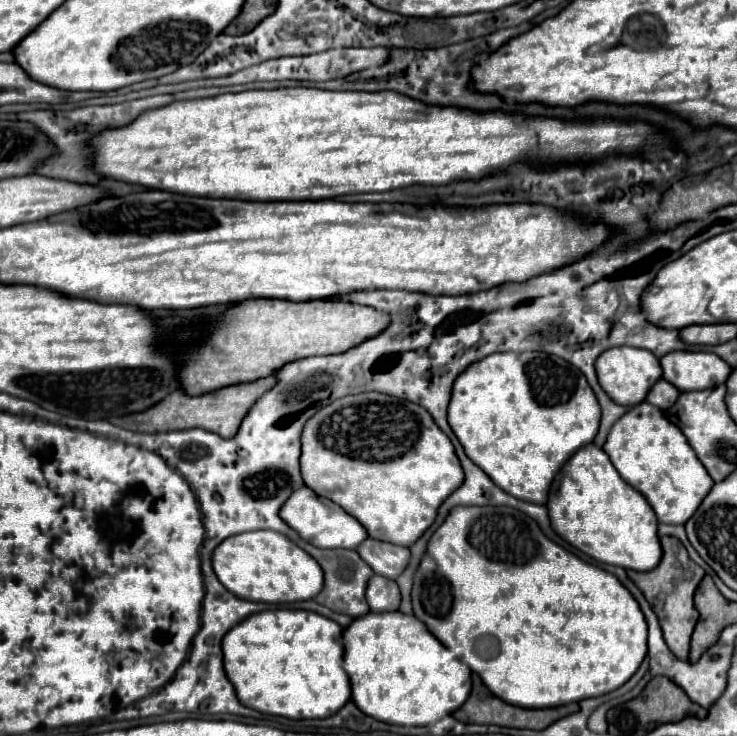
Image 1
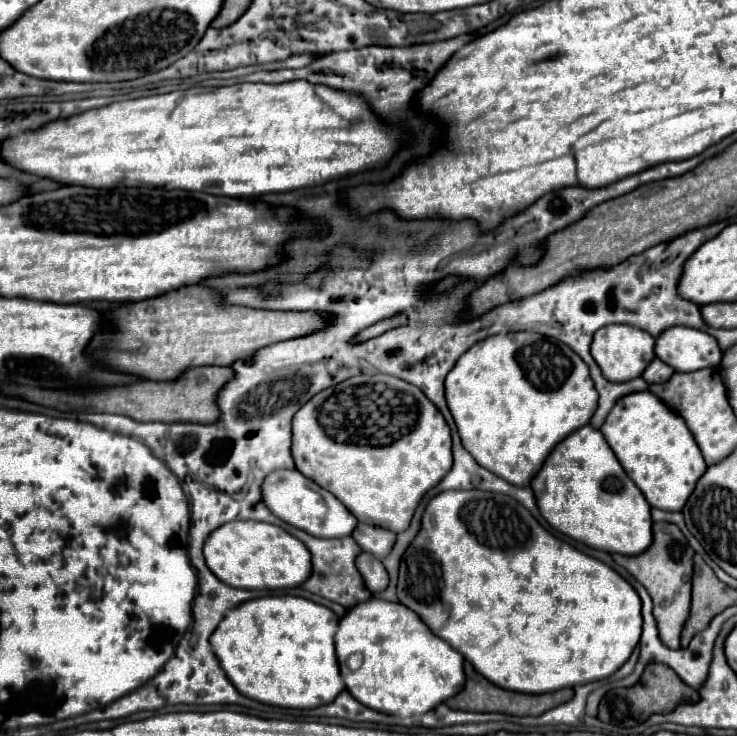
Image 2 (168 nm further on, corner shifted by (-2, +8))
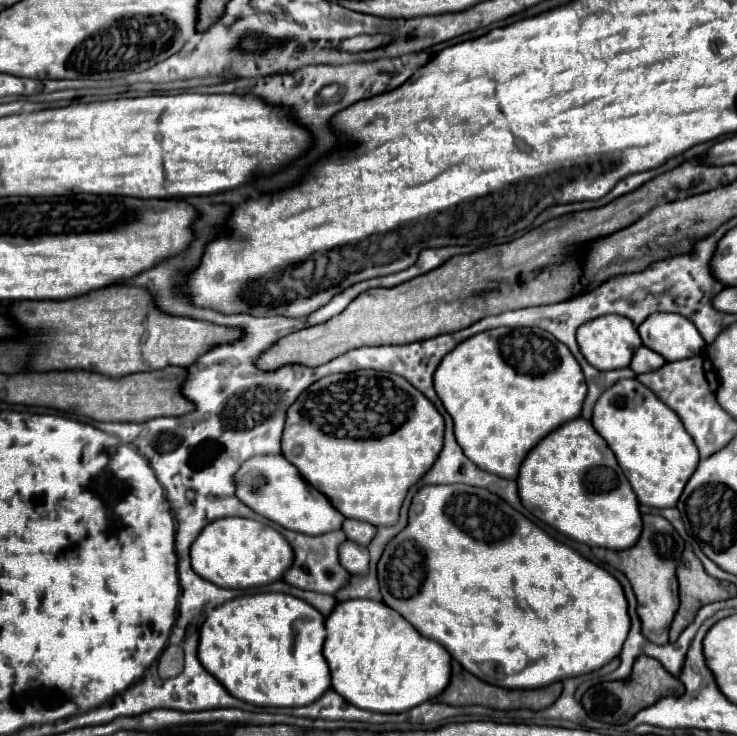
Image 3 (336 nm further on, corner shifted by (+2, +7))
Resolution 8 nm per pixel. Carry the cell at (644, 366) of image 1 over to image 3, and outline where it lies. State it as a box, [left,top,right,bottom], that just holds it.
[577,315,641,371]

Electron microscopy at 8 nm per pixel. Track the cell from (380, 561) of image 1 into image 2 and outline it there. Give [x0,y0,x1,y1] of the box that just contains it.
[353,524,397,560]

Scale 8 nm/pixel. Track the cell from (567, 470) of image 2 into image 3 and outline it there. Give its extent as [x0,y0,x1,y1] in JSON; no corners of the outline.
[517,417,641,549]

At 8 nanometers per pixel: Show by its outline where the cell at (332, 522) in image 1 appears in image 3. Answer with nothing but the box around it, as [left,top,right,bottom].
[235,455,343,535]

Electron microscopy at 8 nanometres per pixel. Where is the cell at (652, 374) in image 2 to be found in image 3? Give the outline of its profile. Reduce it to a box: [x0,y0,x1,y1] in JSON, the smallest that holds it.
[629,345,665,375]

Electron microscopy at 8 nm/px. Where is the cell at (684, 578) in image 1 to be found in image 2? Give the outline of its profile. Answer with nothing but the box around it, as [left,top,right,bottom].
[615,522,693,648]

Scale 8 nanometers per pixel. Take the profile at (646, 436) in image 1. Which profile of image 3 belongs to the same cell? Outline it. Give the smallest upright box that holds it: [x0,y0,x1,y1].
[591,379,699,509]

